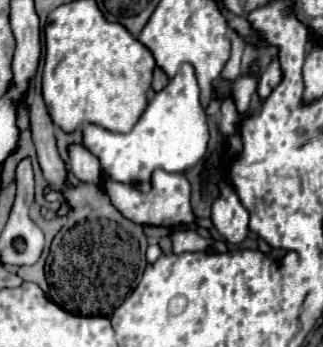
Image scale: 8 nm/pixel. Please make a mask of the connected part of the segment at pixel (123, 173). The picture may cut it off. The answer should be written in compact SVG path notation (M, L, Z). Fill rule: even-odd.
M183 64L163 90L153 92L131 132L109 132L97 124L87 124L83 128L83 146L99 158L101 170L111 180L131 184L141 192L151 188L151 174L157 168L177 174L191 170L205 156L207 144L207 116L199 102L199 86L191 64Z

